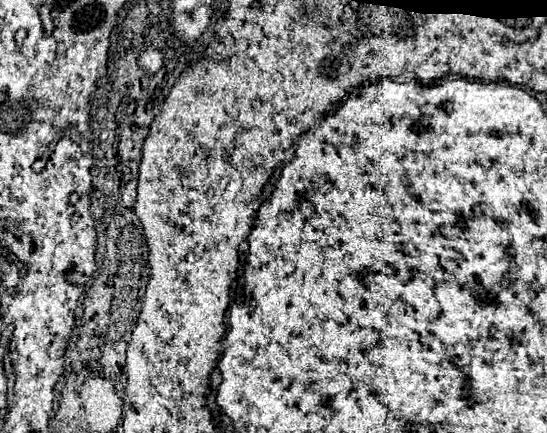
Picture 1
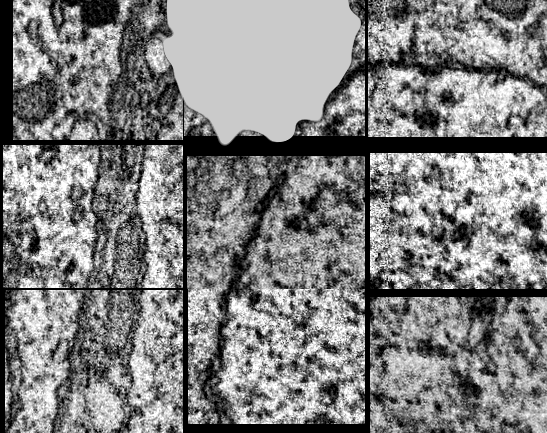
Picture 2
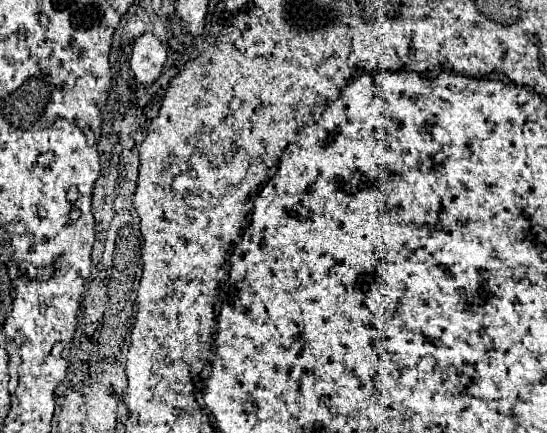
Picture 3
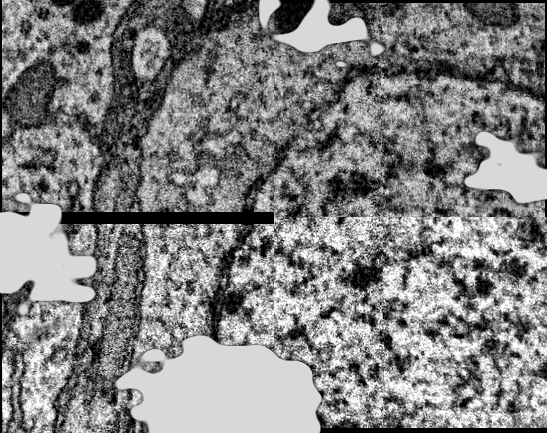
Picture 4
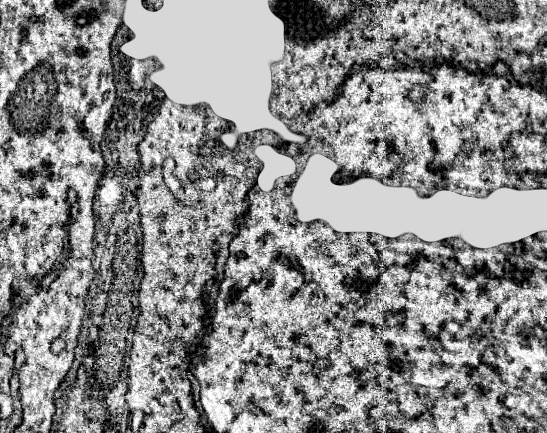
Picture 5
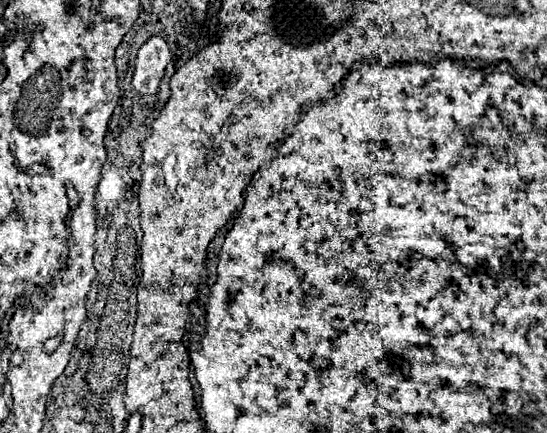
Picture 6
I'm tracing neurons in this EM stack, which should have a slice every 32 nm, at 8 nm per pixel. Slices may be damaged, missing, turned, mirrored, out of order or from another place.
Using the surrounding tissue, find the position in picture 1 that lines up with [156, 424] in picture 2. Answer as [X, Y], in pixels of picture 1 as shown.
[151, 425]

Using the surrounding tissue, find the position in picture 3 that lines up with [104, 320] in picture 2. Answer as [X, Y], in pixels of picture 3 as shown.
[100, 320]

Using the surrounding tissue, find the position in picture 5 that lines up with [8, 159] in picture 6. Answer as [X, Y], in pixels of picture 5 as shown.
[8, 165]

